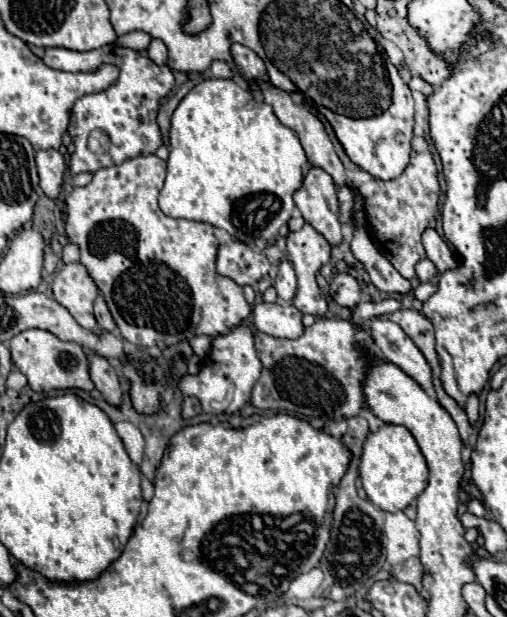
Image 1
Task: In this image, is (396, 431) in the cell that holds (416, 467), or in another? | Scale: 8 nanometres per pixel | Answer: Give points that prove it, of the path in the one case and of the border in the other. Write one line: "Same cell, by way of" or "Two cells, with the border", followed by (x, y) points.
Same cell, by way of (405, 459)

